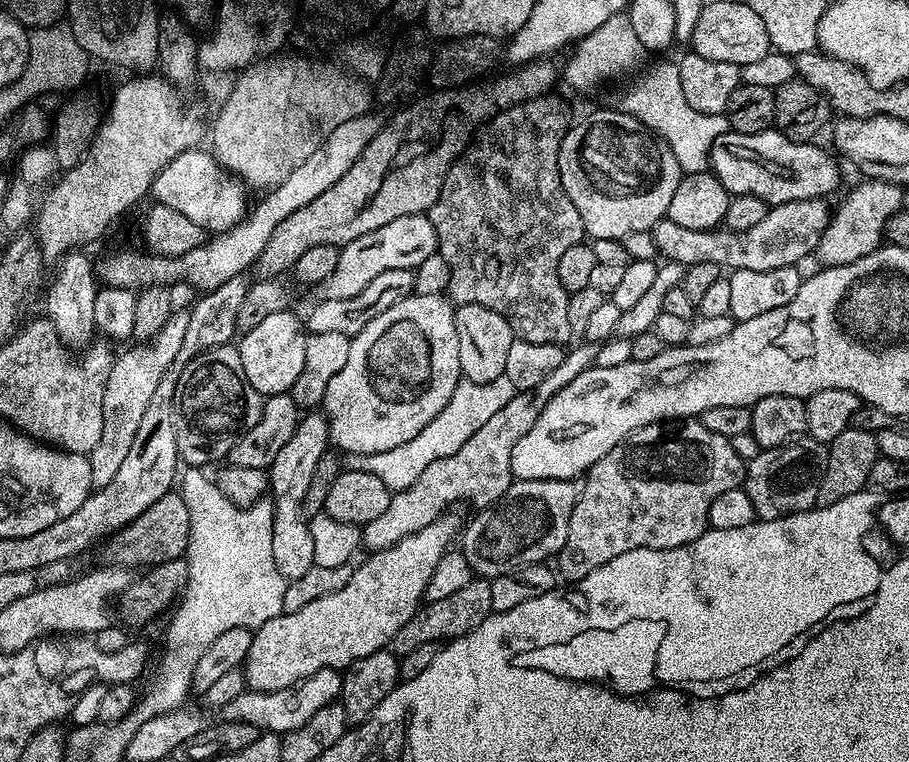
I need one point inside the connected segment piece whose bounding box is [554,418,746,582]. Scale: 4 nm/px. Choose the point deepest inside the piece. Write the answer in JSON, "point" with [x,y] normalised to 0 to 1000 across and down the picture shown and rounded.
{"point":[719,643]}

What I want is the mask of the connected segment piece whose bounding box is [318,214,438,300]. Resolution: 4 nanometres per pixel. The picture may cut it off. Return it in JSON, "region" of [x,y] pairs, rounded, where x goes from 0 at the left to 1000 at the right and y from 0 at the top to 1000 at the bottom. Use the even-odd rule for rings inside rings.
{"region":[[[470,282],[435,286],[373,327],[367,354],[351,374],[351,387],[359,394],[389,391],[394,381],[403,381],[403,374],[411,370],[411,365],[416,365],[416,360],[421,360],[424,354],[457,354],[469,339],[481,335],[481,331],[480,303]]]}

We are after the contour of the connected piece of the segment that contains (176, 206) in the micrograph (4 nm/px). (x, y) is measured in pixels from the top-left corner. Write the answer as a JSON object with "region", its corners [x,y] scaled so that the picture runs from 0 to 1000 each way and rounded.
{"region":[[[213,193],[188,210],[169,234],[166,261],[187,270],[187,276],[196,276],[196,281],[209,286],[209,291],[215,291],[226,306],[252,304],[274,277],[274,253],[263,235],[249,234],[246,219],[240,214],[232,198],[220,198],[219,193]]]}

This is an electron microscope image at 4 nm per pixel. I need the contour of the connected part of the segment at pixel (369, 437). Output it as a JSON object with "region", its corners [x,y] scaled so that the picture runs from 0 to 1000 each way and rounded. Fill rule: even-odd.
{"region":[[[454,386],[433,396],[429,407],[420,407],[416,417],[407,417],[396,437],[386,442],[381,480],[376,480],[363,507],[359,507],[354,531],[362,579],[369,587],[371,583],[375,594],[406,598],[433,591],[433,585],[442,585],[442,580],[451,580],[451,575],[464,570],[464,564],[486,543],[491,528],[495,528],[495,517],[499,517],[508,497],[501,416],[498,400],[487,387]]]}

